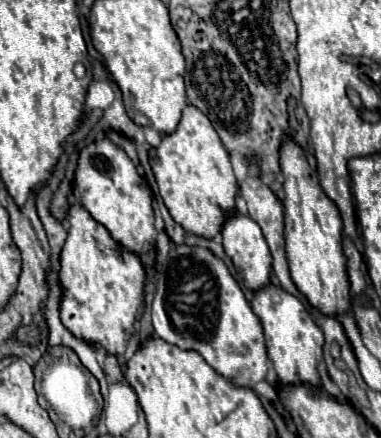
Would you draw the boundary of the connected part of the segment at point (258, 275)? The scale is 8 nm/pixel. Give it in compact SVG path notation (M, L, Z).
M226 212L224 226L222 226L222 240L224 240L222 244L224 244L226 254L230 256L234 266L238 266L238 274L242 276L244 284L250 290L258 290L258 286L262 286L262 282L270 282L272 256L270 256L270 250L268 250L268 244L264 240L260 226L250 216L244 216L238 212Z

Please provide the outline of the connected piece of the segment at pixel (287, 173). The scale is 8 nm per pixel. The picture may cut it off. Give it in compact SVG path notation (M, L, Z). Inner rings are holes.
M286 136L280 146L280 170L284 174L284 238L292 280L298 290L324 314L338 314L348 306L346 256L342 252L342 218L336 204L318 184L302 146Z

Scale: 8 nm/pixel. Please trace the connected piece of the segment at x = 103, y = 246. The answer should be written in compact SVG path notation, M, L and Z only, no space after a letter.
M80 204L70 206L66 210L68 218L68 236L60 252L60 286L62 286L62 296L60 296L60 320L62 324L72 332L78 334L78 338L84 338L88 342L100 342L106 352L120 356L126 352L128 338L132 336L132 326L136 322L136 314L142 306L142 294L144 294L144 266L140 264L140 258L134 252L124 250L112 236L110 232L96 222L88 210Z

